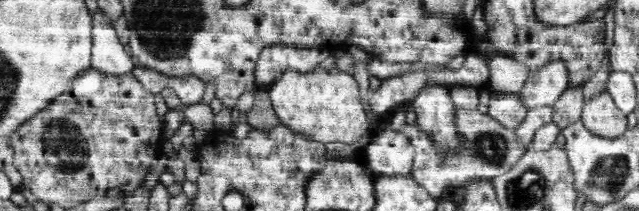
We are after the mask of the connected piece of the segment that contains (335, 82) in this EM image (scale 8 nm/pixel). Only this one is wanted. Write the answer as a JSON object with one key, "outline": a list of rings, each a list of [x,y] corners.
{"outline":[[[319,65],[305,72],[285,69],[269,91],[282,123],[293,131],[310,134],[323,144],[334,141],[356,143],[361,135],[367,133],[368,99],[364,97],[356,76],[348,71],[320,68]]]}

